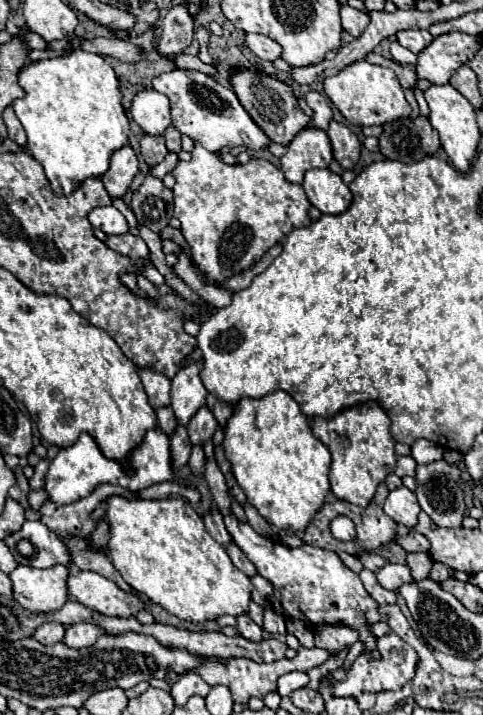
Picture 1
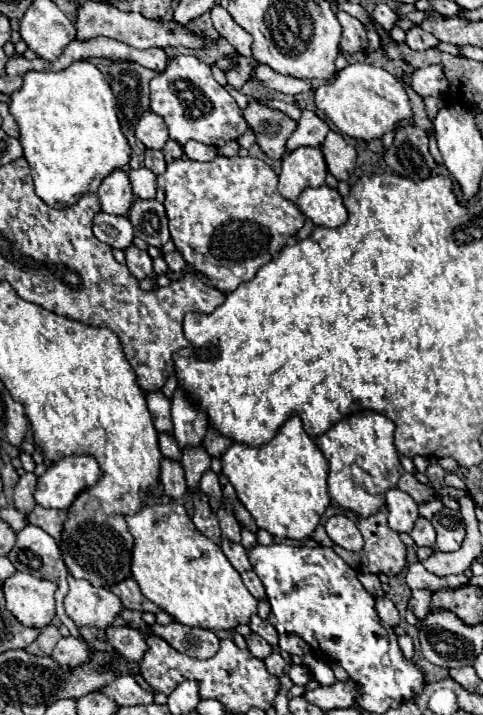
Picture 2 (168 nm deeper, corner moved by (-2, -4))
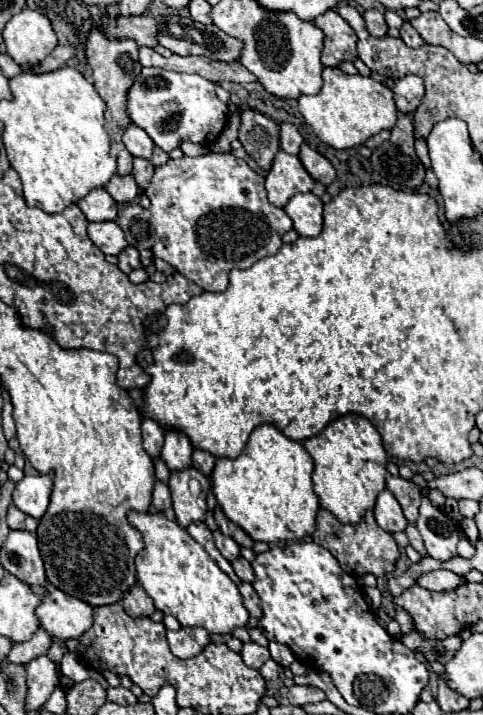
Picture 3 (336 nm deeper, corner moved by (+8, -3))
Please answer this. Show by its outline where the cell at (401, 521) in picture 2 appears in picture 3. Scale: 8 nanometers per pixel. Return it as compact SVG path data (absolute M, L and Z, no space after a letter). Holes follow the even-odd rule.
M384 489L378 499L376 499L376 509L374 509L374 517L376 517L376 523L388 531L388 533L396 533L396 531L404 531L408 521L406 517L402 515L402 509L400 509L400 503L396 501L396 497Z

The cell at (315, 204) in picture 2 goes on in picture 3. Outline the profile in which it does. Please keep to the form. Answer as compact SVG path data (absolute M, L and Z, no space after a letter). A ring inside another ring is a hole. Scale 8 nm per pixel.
M298 193L294 195L284 211L294 221L294 229L302 237L316 237L322 231L324 219L322 219L322 201L314 193Z

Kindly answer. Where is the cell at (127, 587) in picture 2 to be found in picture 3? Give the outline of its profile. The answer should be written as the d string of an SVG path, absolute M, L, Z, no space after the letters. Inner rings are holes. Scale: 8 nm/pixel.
M134 585L130 587L124 595L122 595L122 601L120 605L124 607L124 611L130 615L130 617L142 617L142 615L152 615L156 609L154 609L154 603L152 599L144 593L144 589L140 585Z

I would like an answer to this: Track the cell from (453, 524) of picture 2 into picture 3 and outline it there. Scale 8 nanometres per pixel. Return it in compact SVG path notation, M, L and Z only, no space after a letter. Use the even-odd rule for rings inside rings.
M422 501L420 505L420 517L416 521L416 527L424 539L430 557L446 561L456 555L456 545L460 541L456 525L428 501Z

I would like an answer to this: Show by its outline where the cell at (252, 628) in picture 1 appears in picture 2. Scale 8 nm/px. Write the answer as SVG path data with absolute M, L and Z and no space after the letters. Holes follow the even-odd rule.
M250 634L250 638L246 638L246 642L248 642L248 650L260 660L264 660L266 656L272 654L272 646L266 640L260 640L260 636L256 636L256 634Z

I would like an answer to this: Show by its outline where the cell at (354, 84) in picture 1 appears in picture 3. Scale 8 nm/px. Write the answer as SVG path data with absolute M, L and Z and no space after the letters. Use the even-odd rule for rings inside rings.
M324 67L322 79L324 85L318 95L302 95L298 99L298 111L326 145L334 149L358 147L382 129L394 127L398 119L398 107L390 87L360 73L348 75L338 67Z

